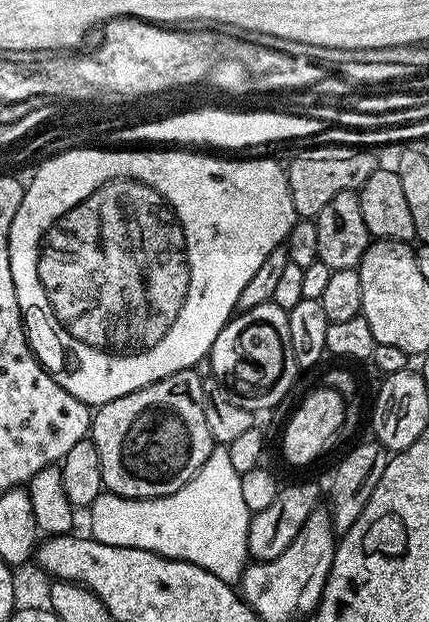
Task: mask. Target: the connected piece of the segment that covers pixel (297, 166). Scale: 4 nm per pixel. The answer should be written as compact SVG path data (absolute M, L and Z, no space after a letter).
M315 144L301 151L291 160L290 166L285 167L286 179L288 180L288 188L292 192L292 208L295 215L302 220L317 219L320 208L324 208L324 204L328 204L328 200L332 200L332 196L340 196L340 192L355 192L362 189L362 185L368 180L368 176L372 176L375 170L379 169L380 162L373 158L371 151L366 148L357 146L336 146L333 144Z

